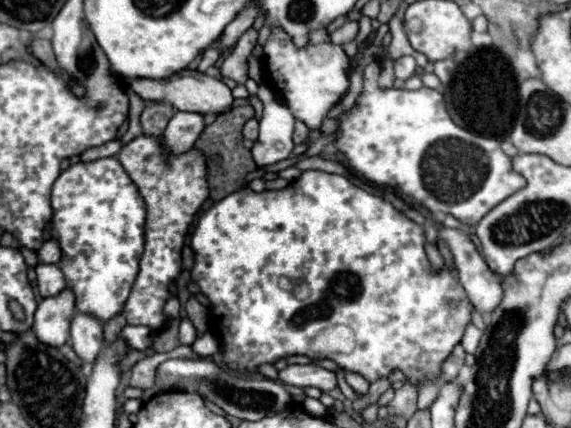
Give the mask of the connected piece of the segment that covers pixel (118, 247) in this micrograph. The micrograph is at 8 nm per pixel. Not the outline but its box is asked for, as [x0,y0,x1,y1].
[52,157,146,321]

